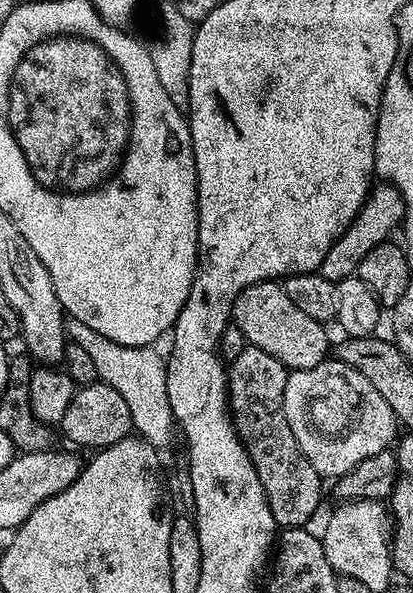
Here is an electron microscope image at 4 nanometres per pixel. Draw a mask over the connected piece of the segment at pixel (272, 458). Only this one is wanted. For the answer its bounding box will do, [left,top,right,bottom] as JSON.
[228,346,324,529]

